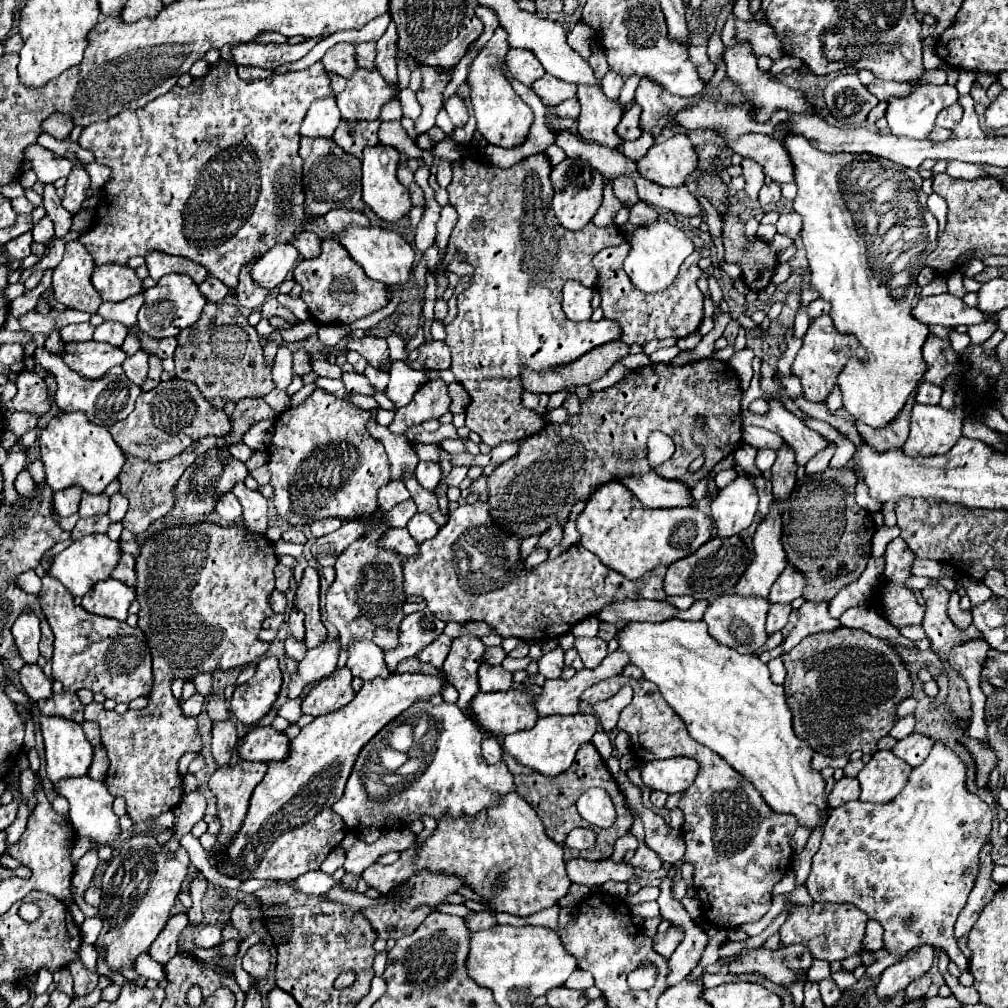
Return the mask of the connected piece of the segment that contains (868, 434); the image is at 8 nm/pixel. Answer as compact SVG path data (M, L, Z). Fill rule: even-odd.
M914 394L912 398L906 402L904 410L898 414L896 422L884 426L884 428L868 428L866 424L856 424L858 434L862 436L862 440L868 440L868 444L872 444L872 448L878 448L878 452L884 452L884 448L898 448L904 446L906 438L908 438L908 426L910 426L910 410L914 406Z

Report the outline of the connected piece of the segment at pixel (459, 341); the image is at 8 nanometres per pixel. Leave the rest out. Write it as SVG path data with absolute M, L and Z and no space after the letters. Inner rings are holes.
M536 154L536 156L530 156L522 162L518 162L516 166L508 168L508 170L500 170L500 168L494 168L494 166L488 166L484 162L480 162L480 158L464 158L464 166L458 166L454 164L454 178L452 182L448 184L448 194L450 194L450 204L456 208L458 212L458 222L452 230L452 236L450 236L450 242L448 242L448 260L452 262L454 258L458 258L458 252L466 254L468 256L468 264L474 266L474 276L472 276L472 282L470 286L466 288L466 292L462 292L458 296L458 314L456 318L446 326L446 344L450 346L452 350L452 374L456 378L456 382L460 382L466 392L470 394L470 404L466 408L466 426L476 432L484 444L488 446L498 446L502 442L514 442L514 440L522 440L522 438L528 438L536 432L540 432L544 428L544 420L541 416L538 416L534 410L524 408L522 405L522 392L524 392L523 385L521 383L520 374L522 374L522 368L528 368L528 370L546 370L546 368L558 368L558 366L564 366L564 364L570 364L574 360L578 360L580 356L584 356L586 352L606 344L606 342L612 342L612 340L620 340L620 326L612 320L602 318L600 321L593 322L591 320L572 322L564 316L562 312L562 304L560 304L560 290L562 286L568 282L568 280L578 280L582 282L584 286L588 288L594 288L596 286L596 280L598 280L598 272L592 264L592 256L596 256L596 252L600 252L602 248L608 248L608 246L618 246L622 242L626 242L626 236L622 236L620 228L618 226L608 226L608 228L598 228L594 226L594 222L586 224L580 232L568 232L566 228L562 228L562 224L554 218L554 212L552 212L552 182L548 180L550 176L550 162L544 154ZM474 220L482 220L480 226L474 226Z

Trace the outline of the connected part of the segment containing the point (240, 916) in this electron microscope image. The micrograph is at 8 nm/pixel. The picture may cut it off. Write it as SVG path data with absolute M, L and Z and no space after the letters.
M242 902L234 906L234 910L232 910L232 922L234 922L234 928L242 934L242 938L246 938L246 936L252 934L252 928L250 928L250 910Z

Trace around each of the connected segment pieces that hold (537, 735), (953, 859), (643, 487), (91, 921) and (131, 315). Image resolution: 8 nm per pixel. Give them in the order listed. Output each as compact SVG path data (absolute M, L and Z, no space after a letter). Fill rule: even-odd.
M592 714L542 716L532 730L508 734L504 740L504 750L508 754L512 754L518 762L522 762L524 766L530 766L532 770L536 770L544 776L558 776L572 766L580 744L592 740L596 726L598 726L598 722L596 722L596 716L592 716Z
M936 742L928 758L910 772L900 796L890 804L866 804L856 800L830 812L806 888L816 902L854 904L864 910L870 920L882 924L882 940L888 952L906 954L922 942L932 944L946 950L950 960L964 972L968 970L968 958L960 954L954 924L976 882L980 850L990 838L992 818L994 812L990 806L966 790L966 764L944 744Z
M646 472L640 476L624 476L624 480L618 482L624 484L632 494L636 494L636 498L648 508L676 508L694 504L686 484L660 478L654 472Z
M99 916L86 918L84 923L81 925L81 935L83 941L88 944L94 944L97 937L102 929L102 920Z
M136 294L122 302L102 302L98 308L98 314L104 320L114 320L124 326L130 326L130 324L136 324L136 314L142 304L144 304L144 296Z

